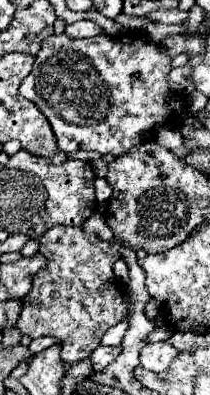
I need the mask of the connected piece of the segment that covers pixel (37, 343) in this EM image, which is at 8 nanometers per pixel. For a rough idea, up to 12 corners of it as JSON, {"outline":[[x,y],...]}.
{"outline":[[41,336],[31,342],[29,350],[41,352],[49,346],[61,344],[61,340],[51,336]]}

